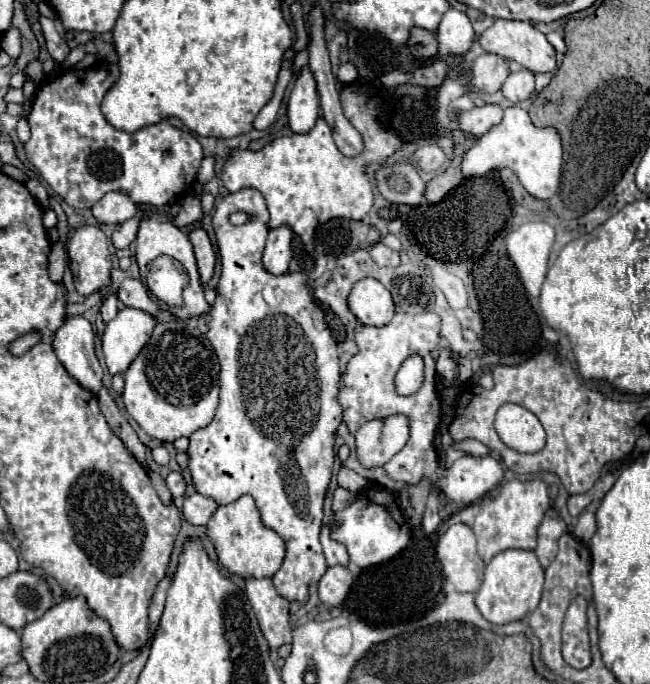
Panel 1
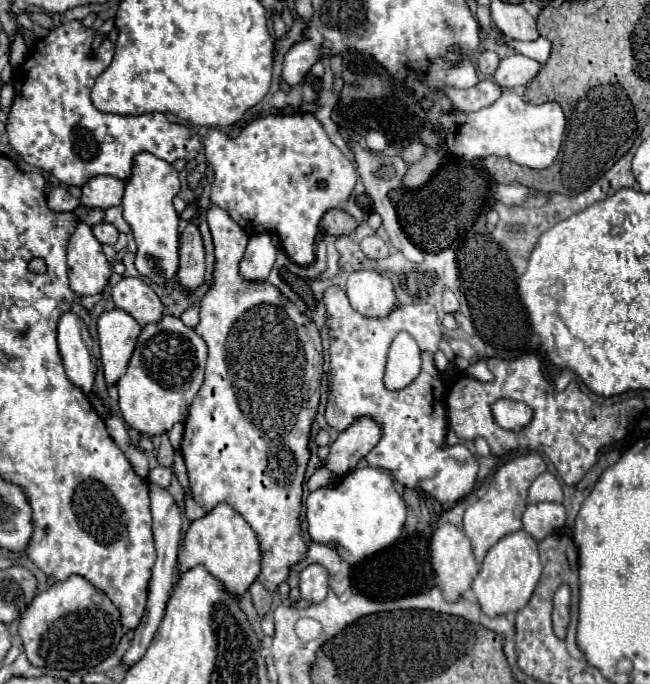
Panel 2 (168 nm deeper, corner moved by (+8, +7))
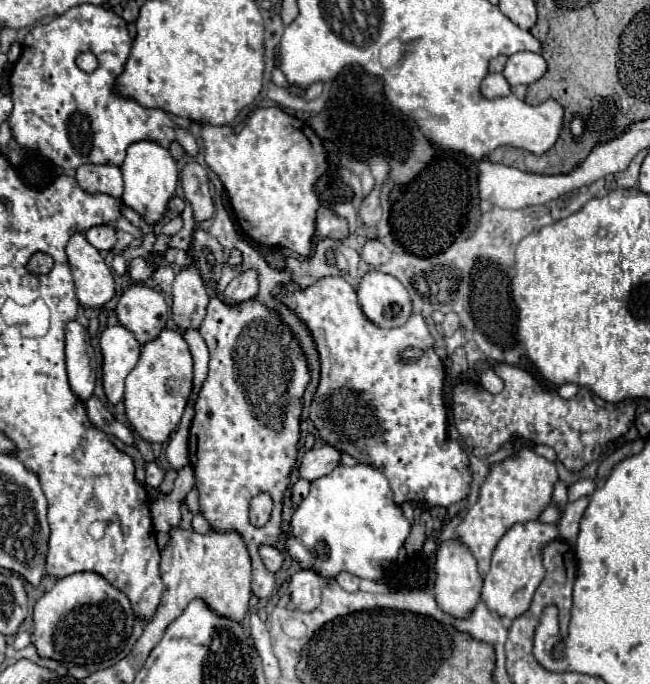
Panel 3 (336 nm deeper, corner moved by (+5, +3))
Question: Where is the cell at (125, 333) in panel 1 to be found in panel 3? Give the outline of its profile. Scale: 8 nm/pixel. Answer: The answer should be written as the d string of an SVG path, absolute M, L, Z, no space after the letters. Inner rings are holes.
M115 324L101 332L99 346L103 352L103 388L107 400L117 404L123 398L123 382L139 360L141 344L131 330Z

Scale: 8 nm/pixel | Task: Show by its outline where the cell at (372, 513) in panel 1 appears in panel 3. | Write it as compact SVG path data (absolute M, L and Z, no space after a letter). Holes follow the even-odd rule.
M357 464L353 468L339 466L331 474L311 482L309 496L299 504L291 520L289 532L289 554L301 562L305 568L317 570L325 578L335 578L339 572L351 572L359 578L367 580L381 580L383 566L393 562L409 536L409 520L403 516L401 506L393 502L393 492L389 480L383 472L373 466Z

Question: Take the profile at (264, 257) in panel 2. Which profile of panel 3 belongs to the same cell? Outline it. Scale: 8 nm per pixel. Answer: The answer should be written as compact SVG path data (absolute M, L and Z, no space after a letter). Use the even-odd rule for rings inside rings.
M249 268L247 272L241 272L237 278L231 280L231 284L225 290L225 296L231 302L243 302L257 294L259 290L259 274L255 268Z

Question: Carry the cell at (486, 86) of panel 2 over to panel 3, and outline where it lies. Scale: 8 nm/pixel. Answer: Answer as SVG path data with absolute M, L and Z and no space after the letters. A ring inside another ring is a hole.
M487 74L481 82L481 96L483 98L501 98L501 96L509 96L511 94L511 86L507 84L507 80L501 74Z

